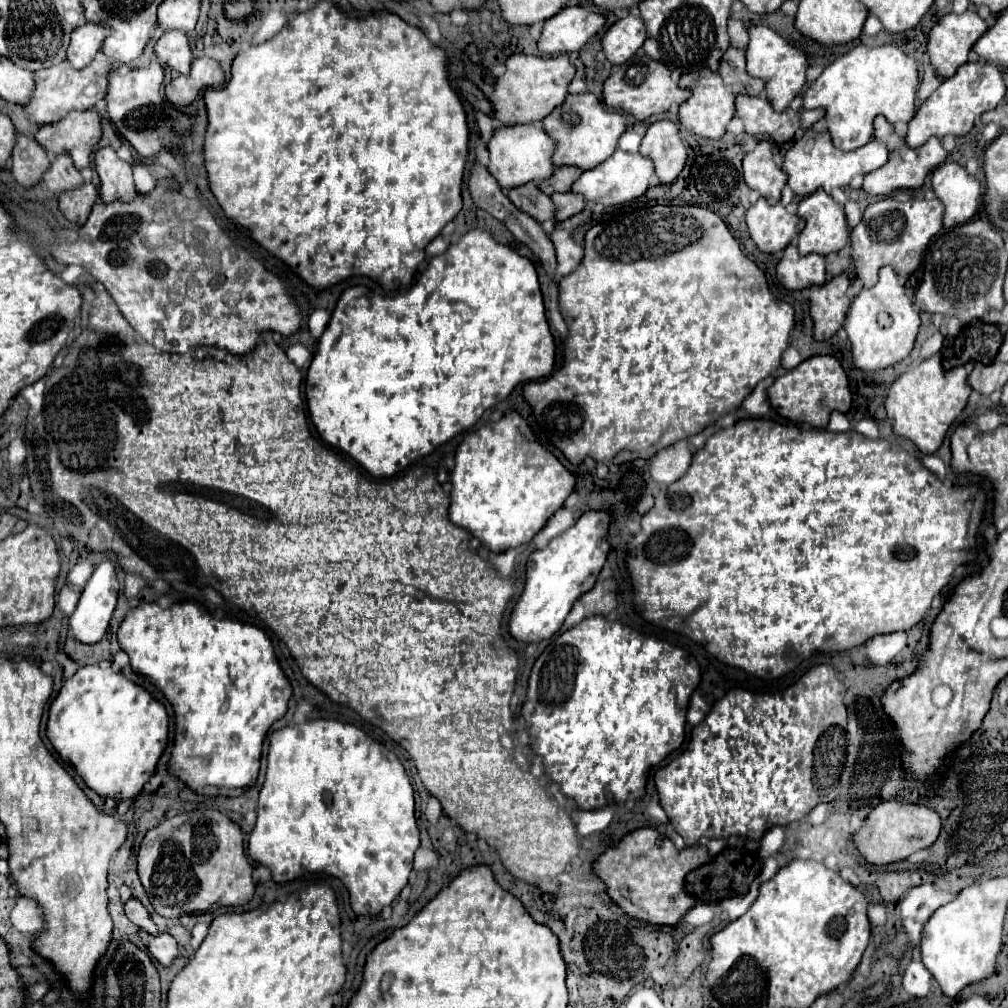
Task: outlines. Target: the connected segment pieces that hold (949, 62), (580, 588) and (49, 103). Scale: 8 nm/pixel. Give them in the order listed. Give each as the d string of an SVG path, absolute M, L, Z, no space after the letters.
M976 12L946 14L928 34L926 52L930 64L940 78L948 78L958 66L968 62L968 52L974 42L988 30L986 22Z
M586 512L578 518L578 522L572 528L554 538L546 548L534 550L530 554L526 562L526 582L512 608L508 622L508 632L514 640L542 642L552 638L560 630L572 604L584 592L594 588L594 582L610 550L606 534L608 534L606 512Z
M104 58L92 60L82 70L74 70L70 68L68 62L62 62L62 64L34 72L36 88L24 106L28 120L42 126L42 124L50 124L64 118L70 110L90 110L98 100L106 96L108 74L110 74L110 62Z

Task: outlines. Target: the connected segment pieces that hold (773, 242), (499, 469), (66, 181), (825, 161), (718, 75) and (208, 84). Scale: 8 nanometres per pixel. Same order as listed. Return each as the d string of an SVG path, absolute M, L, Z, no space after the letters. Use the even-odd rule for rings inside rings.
M762 198L746 212L746 224L750 238L756 242L760 252L766 254L784 250L804 228L804 220L796 214L788 214L780 202L770 206Z
M516 412L506 414L498 422L468 432L456 450L456 466L452 470L452 476L454 502L450 492L450 520L468 530L492 552L504 552L508 548L516 548L530 542L544 528L548 518L558 508L562 508L564 500L574 490L574 476L560 464L554 454L550 454L534 438L526 420Z
M62 154L62 156L54 156L52 158L52 166L48 168L46 176L44 176L44 184L50 192L54 194L62 194L66 190L74 190L78 186L84 184L82 174L74 168L70 156Z
M806 130L804 136L796 140L792 148L786 152L780 168L782 172L786 172L788 186L792 188L792 192L798 196L808 196L818 188L826 192L830 192L832 188L844 188L854 176L864 176L872 170L878 170L880 166L886 164L886 160L888 160L888 150L884 144L878 144L876 140L870 140L868 144L864 144L854 152L842 152L834 148L828 132L816 134L812 130Z
M728 48L728 52L724 54L720 68L714 72L710 68L698 70L698 72L690 72L686 76L680 78L680 88L688 88L692 92L692 96L688 98L686 104L680 106L678 110L678 118L680 124L700 136L700 138L720 138L726 132L726 124L734 118L734 98L738 94L746 94L746 96L758 96L764 90L764 82L758 78L752 78L746 74L746 58L742 50L736 48Z
M196 58L190 66L190 74L170 80L164 88L164 94L168 102L182 108L190 106L202 90L220 88L222 84L224 84L224 72L216 64L216 60Z

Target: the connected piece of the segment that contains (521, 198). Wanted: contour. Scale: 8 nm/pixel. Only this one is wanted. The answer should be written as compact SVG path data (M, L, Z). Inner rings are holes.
M524 184L518 188L512 188L508 198L512 200L512 204L526 212L528 216L532 216L536 222L544 222L544 220L554 220L554 204L552 200L536 190L536 184Z

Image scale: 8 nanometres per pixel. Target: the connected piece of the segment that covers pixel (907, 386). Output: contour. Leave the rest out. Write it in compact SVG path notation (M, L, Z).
M934 354L932 358L920 362L920 366L908 370L902 374L888 392L886 398L886 412L888 420L898 436L904 436L912 440L920 452L934 454L952 426L952 422L958 418L958 414L968 404L968 396L972 388L968 386L968 374L962 366L944 370L940 362L940 354Z

